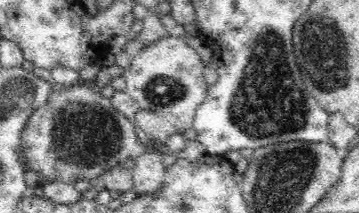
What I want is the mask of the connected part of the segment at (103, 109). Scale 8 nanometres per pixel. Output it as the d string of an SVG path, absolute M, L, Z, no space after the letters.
M87 83L56 87L49 101L35 110L25 123L20 148L26 161L25 166L38 174L40 185L57 181L72 185L79 179L94 183L111 166L122 164L129 158L136 159L152 147L147 149L139 141L134 121L119 114L109 98L104 98L93 84Z

